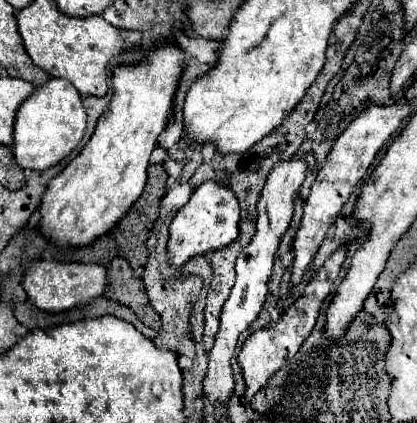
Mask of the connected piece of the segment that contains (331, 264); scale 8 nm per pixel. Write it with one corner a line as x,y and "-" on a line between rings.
346,247
336,249
326,259
326,263
320,269
320,273
306,285
304,295
292,303
292,307
280,317
280,321
278,323
272,323
268,329
254,331
252,337
244,343
244,347
242,347
240,355
238,355
238,363
242,367
242,377
244,377
244,383
246,383
246,395
244,395
246,401
250,401
260,389
264,389
268,385
268,381
272,379
272,375
278,373
288,363
288,359
294,357
300,351
300,345
308,339
310,331
316,325
316,319
318,319
318,313
320,313
320,307
322,307
322,301
328,297
328,293
332,291
334,281
340,275
340,267
342,267
344,257
346,257

